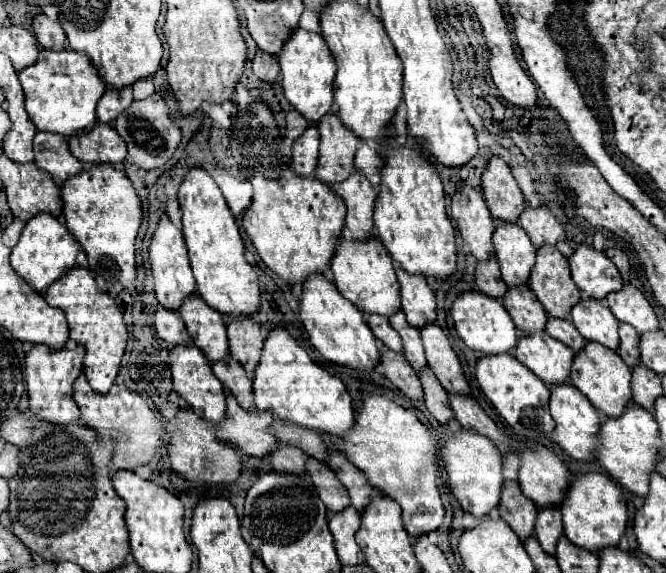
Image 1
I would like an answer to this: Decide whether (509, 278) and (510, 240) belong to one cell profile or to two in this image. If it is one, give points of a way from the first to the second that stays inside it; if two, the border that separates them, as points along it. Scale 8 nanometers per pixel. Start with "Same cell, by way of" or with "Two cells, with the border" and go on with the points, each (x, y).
Same cell, by way of (510, 271)

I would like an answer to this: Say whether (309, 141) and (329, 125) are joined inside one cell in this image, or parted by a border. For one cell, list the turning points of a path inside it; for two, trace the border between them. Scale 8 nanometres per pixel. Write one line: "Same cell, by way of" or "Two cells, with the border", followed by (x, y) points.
Two cells, with the border (314, 176), (316, 170), (318, 169), (320, 151), (320, 135), (317, 124)

